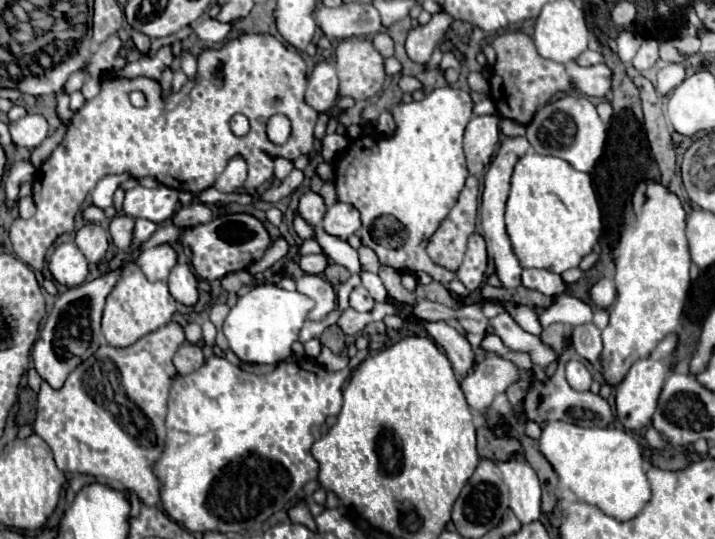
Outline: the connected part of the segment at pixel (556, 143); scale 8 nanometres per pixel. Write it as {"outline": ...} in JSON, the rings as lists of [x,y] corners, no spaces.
{"outline":[[[564,96],[542,106],[532,122],[526,126],[526,138],[538,154],[558,156],[566,160],[574,170],[590,172],[600,158],[606,142],[606,126],[600,120],[596,106],[586,96]]]}

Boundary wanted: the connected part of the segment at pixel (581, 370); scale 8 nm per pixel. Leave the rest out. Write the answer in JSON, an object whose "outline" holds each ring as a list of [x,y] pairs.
{"outline":[[[572,358],[566,364],[566,380],[574,390],[590,390],[592,384],[592,374],[588,372],[586,364],[580,358]]]}

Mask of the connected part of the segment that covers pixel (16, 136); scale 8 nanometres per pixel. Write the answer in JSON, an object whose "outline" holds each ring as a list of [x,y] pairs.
{"outline":[[[28,114],[16,122],[10,122],[10,136],[16,146],[36,148],[48,136],[48,124],[38,114]]]}

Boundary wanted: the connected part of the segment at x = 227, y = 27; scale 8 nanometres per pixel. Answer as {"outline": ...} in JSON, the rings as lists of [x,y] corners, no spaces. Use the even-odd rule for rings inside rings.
{"outline":[[[202,18],[202,22],[192,30],[196,40],[200,42],[202,48],[212,48],[214,44],[226,42],[228,34],[232,32],[230,22],[218,22],[216,18]]]}

